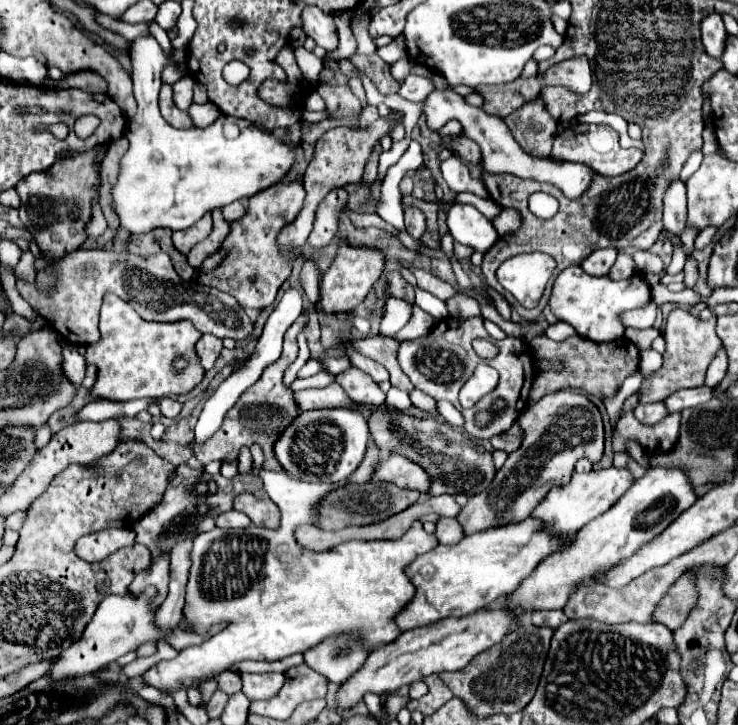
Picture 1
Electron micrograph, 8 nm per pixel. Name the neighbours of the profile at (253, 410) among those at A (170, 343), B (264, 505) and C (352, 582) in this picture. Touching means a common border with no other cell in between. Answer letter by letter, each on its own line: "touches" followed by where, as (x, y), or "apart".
A: apart
B: apart
C: touches (271, 469)

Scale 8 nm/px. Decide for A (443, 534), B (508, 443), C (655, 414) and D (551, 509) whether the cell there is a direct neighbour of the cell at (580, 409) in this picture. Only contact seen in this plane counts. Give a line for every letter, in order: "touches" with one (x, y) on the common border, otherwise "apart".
A: touches (461, 525)
B: touches (522, 437)
C: apart
D: touches (551, 490)

